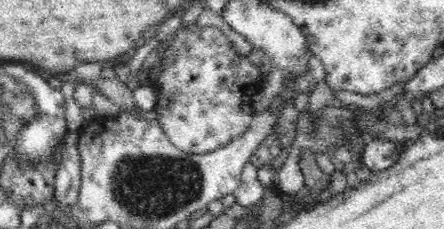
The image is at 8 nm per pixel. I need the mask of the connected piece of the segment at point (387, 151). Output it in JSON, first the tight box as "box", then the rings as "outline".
{"box":[359,140,403,172],"outline":[[[376,140],[366,144],[364,154],[359,156],[359,162],[364,168],[374,172],[380,172],[390,168],[402,152],[403,144],[389,140]]]}

